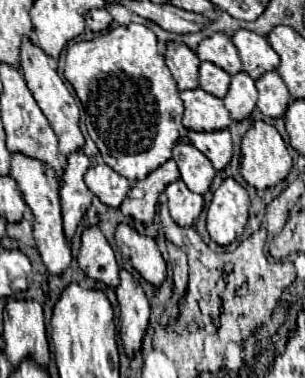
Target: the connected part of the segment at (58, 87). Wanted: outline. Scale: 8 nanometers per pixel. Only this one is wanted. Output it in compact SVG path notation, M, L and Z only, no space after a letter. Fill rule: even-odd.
M27 38L27 40L23 40L23 46L21 46L21 70L23 70L23 78L25 78L33 98L37 100L39 108L43 110L43 114L47 116L47 120L51 122L51 126L59 138L61 154L69 156L73 152L79 152L85 144L85 138L79 130L79 108L77 108L75 98L71 96L71 92L59 78L55 60L51 60L51 56L47 56L39 46L33 46L31 40Z

